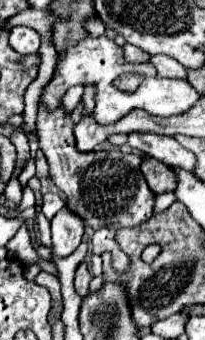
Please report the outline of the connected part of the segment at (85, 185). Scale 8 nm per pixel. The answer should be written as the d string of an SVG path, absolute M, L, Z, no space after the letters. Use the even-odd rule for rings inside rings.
M62 107L54 111L54 115L38 111L36 125L40 149L48 159L52 181L68 197L68 207L82 215L92 229L134 227L136 223L144 223L146 219L150 219L150 215L154 213L156 193L150 191L140 171L138 155L124 153L120 149L80 153L72 135L72 119L64 113Z

